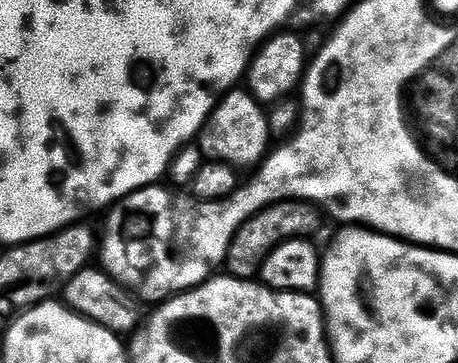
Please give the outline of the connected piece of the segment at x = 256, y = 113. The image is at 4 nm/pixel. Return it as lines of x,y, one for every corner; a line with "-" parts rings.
240,91
226,93
216,105
212,115
204,123
198,137
198,147
209,161
217,160
223,164
231,164
237,170
252,167
255,169
269,155
270,116
251,91

